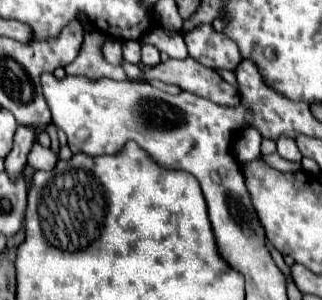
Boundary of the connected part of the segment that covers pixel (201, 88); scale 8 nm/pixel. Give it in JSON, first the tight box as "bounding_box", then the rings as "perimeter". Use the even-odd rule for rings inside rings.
{"bounding_box":[123,57,239,105],"perimeter":[[[187,57],[187,59],[167,59],[165,63],[159,63],[153,69],[139,69],[137,65],[123,63],[123,69],[127,71],[127,77],[131,81],[137,81],[139,75],[143,75],[147,81],[159,79],[169,85],[177,85],[183,91],[189,91],[193,95],[199,95],[203,99],[209,99],[217,105],[239,105],[237,89],[229,83],[225,83],[213,69],[201,65],[199,61]]]}

